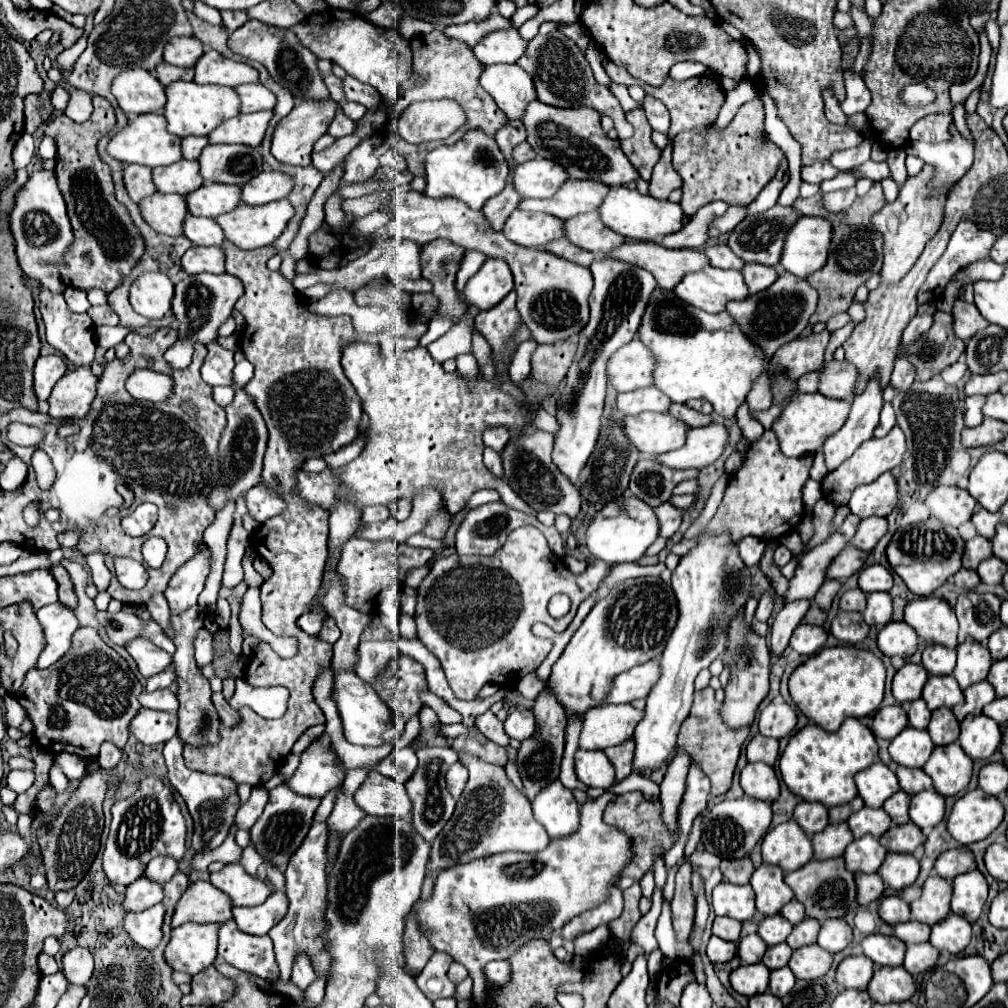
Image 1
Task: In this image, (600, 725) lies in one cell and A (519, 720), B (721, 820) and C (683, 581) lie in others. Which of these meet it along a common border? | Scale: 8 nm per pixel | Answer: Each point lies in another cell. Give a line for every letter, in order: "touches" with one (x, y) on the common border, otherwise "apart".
A: apart
B: apart
C: touches (638, 723)

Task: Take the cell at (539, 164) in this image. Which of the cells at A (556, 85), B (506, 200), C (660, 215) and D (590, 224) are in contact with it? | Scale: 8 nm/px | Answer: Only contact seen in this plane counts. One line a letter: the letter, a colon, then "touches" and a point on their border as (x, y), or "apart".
A: apart
B: touches (516, 188)
C: apart
D: apart

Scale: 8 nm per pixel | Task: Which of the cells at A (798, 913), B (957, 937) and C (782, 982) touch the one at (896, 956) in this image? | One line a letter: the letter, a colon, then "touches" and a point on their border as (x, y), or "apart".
A: apart
B: apart
C: apart

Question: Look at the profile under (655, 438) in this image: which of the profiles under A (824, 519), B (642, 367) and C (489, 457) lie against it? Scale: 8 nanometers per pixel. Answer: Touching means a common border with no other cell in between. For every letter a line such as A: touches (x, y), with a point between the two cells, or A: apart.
A: apart
B: apart
C: apart

